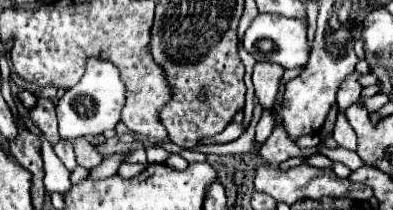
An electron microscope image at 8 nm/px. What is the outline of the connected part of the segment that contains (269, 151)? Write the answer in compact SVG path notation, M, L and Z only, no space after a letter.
M280 118L276 120L270 138L260 148L260 158L264 162L268 162L268 164L280 164L280 162L284 162L284 160L288 160L292 156L310 156L318 153L316 147L300 148L300 146L296 146L294 140L284 130L284 124L282 124Z

